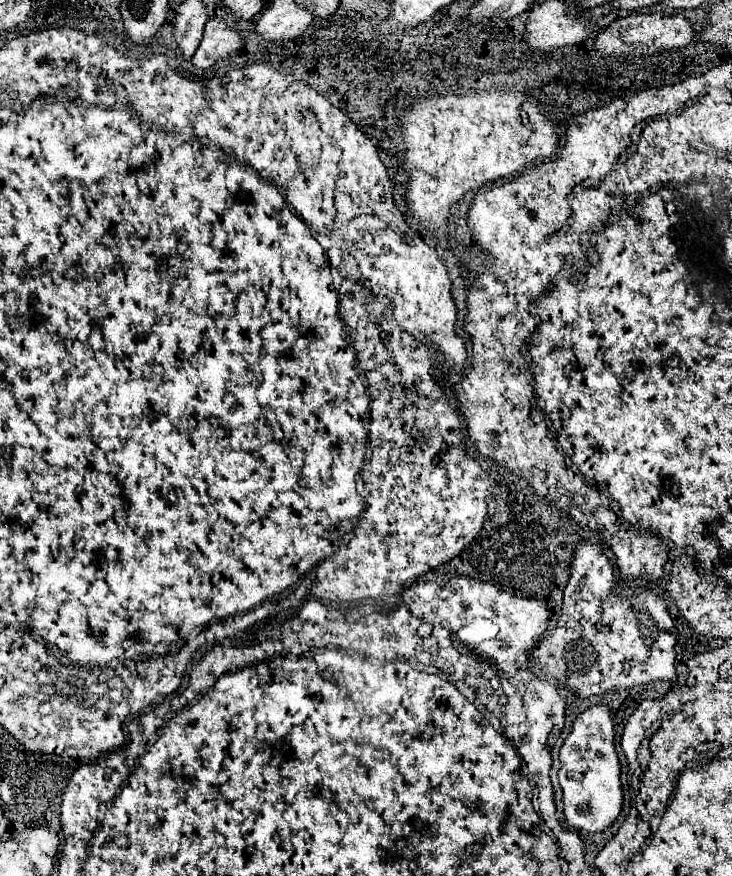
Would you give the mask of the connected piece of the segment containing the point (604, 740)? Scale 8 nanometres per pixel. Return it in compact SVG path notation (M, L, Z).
M596 704L576 716L570 736L560 748L560 786L564 802L564 818L568 826L586 832L602 832L612 826L622 810L622 788L620 788L620 760L614 748L614 724L610 708Z

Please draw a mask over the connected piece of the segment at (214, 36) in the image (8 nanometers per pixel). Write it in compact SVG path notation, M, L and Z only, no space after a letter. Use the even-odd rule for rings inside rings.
M212 18L206 22L204 36L192 58L192 64L202 70L212 68L218 60L230 56L234 50L242 46L244 46L242 36L236 30L230 30L224 22L220 22L218 18Z

